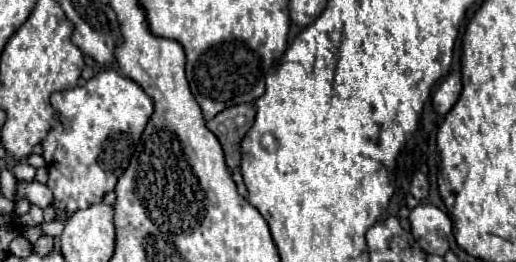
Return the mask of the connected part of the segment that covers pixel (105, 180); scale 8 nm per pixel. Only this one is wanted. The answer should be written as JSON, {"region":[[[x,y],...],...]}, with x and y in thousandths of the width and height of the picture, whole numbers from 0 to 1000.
{"region":[[[209,260],[190,282],[182,282],[167,328],[151,328],[124,351],[101,359],[101,405],[116,427],[116,450],[132,450],[132,489],[116,511],[116,550],[105,550],[105,519],[97,504],[97,527],[81,542],[85,557],[85,611],[93,626],[97,687],[93,718],[105,733],[105,786],[124,802],[128,817],[143,817],[155,794],[171,794],[178,779],[198,771],[202,740],[221,725],[229,679],[248,634],[248,611],[260,573],[260,534],[267,534],[298,427],[295,374],[252,298],[236,290],[229,267]]]}

